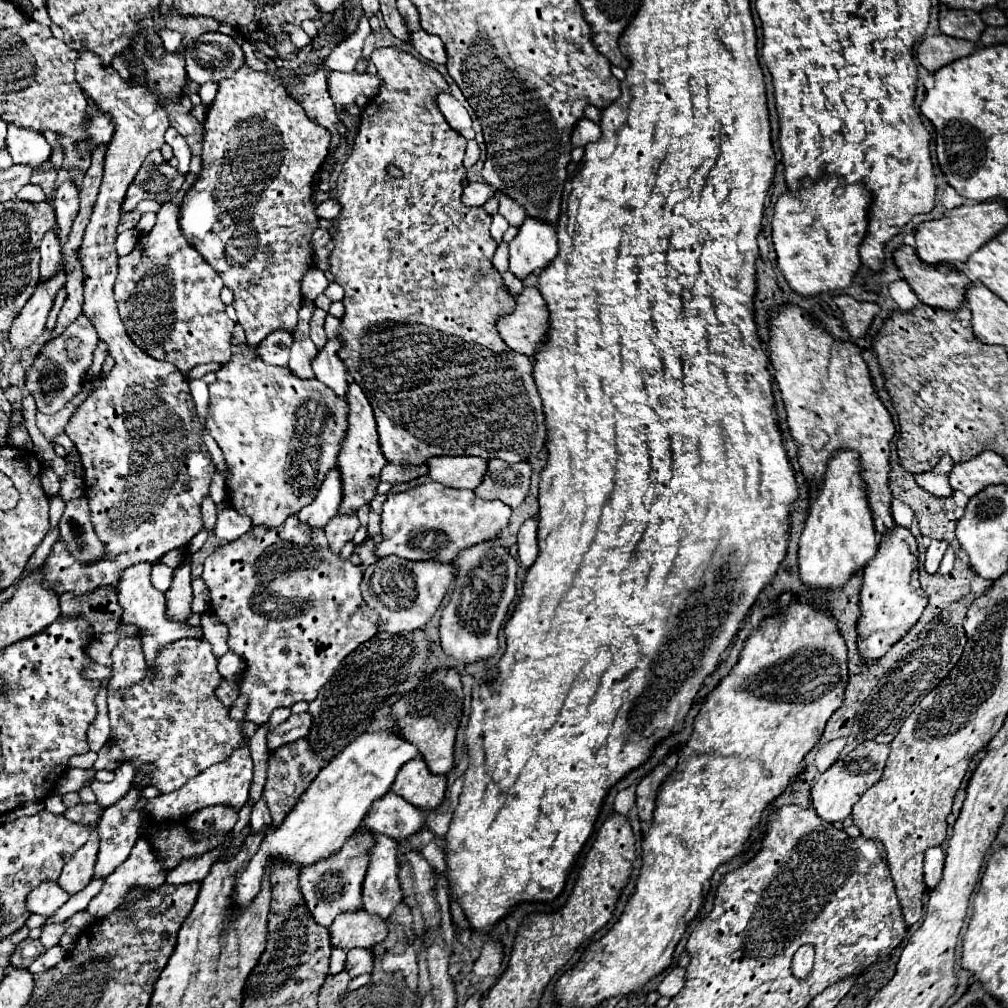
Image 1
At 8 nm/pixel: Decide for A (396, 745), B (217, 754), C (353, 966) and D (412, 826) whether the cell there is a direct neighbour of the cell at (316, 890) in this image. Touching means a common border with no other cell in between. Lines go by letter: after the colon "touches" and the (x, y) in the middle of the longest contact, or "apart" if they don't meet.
A: touches (335, 851)
B: apart
C: apart
D: touches (368, 828)

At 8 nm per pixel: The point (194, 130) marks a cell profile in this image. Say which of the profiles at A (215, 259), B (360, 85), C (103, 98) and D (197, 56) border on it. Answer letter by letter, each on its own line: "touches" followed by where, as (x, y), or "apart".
A: touches (202, 141)
B: apart
C: touches (167, 114)
D: apart

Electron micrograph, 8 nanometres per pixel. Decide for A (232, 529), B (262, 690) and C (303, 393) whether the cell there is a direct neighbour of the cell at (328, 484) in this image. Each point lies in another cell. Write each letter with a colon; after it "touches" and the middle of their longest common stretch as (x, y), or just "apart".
A: apart
B: touches (308, 523)
C: touches (317, 491)

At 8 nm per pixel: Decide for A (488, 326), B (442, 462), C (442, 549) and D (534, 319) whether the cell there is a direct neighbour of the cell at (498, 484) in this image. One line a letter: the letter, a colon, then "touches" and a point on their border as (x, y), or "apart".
A: touches (507, 461)
B: touches (483, 477)
C: touches (492, 499)
D: apart

